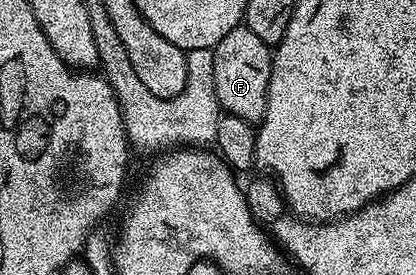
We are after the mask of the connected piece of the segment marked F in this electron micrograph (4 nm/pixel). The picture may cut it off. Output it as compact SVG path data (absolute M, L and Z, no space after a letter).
M240 26L229 30L225 38L215 45L213 58L213 86L217 90L217 102L226 115L245 118L245 122L258 125L265 114L267 91L271 77L272 49L253 30Z

